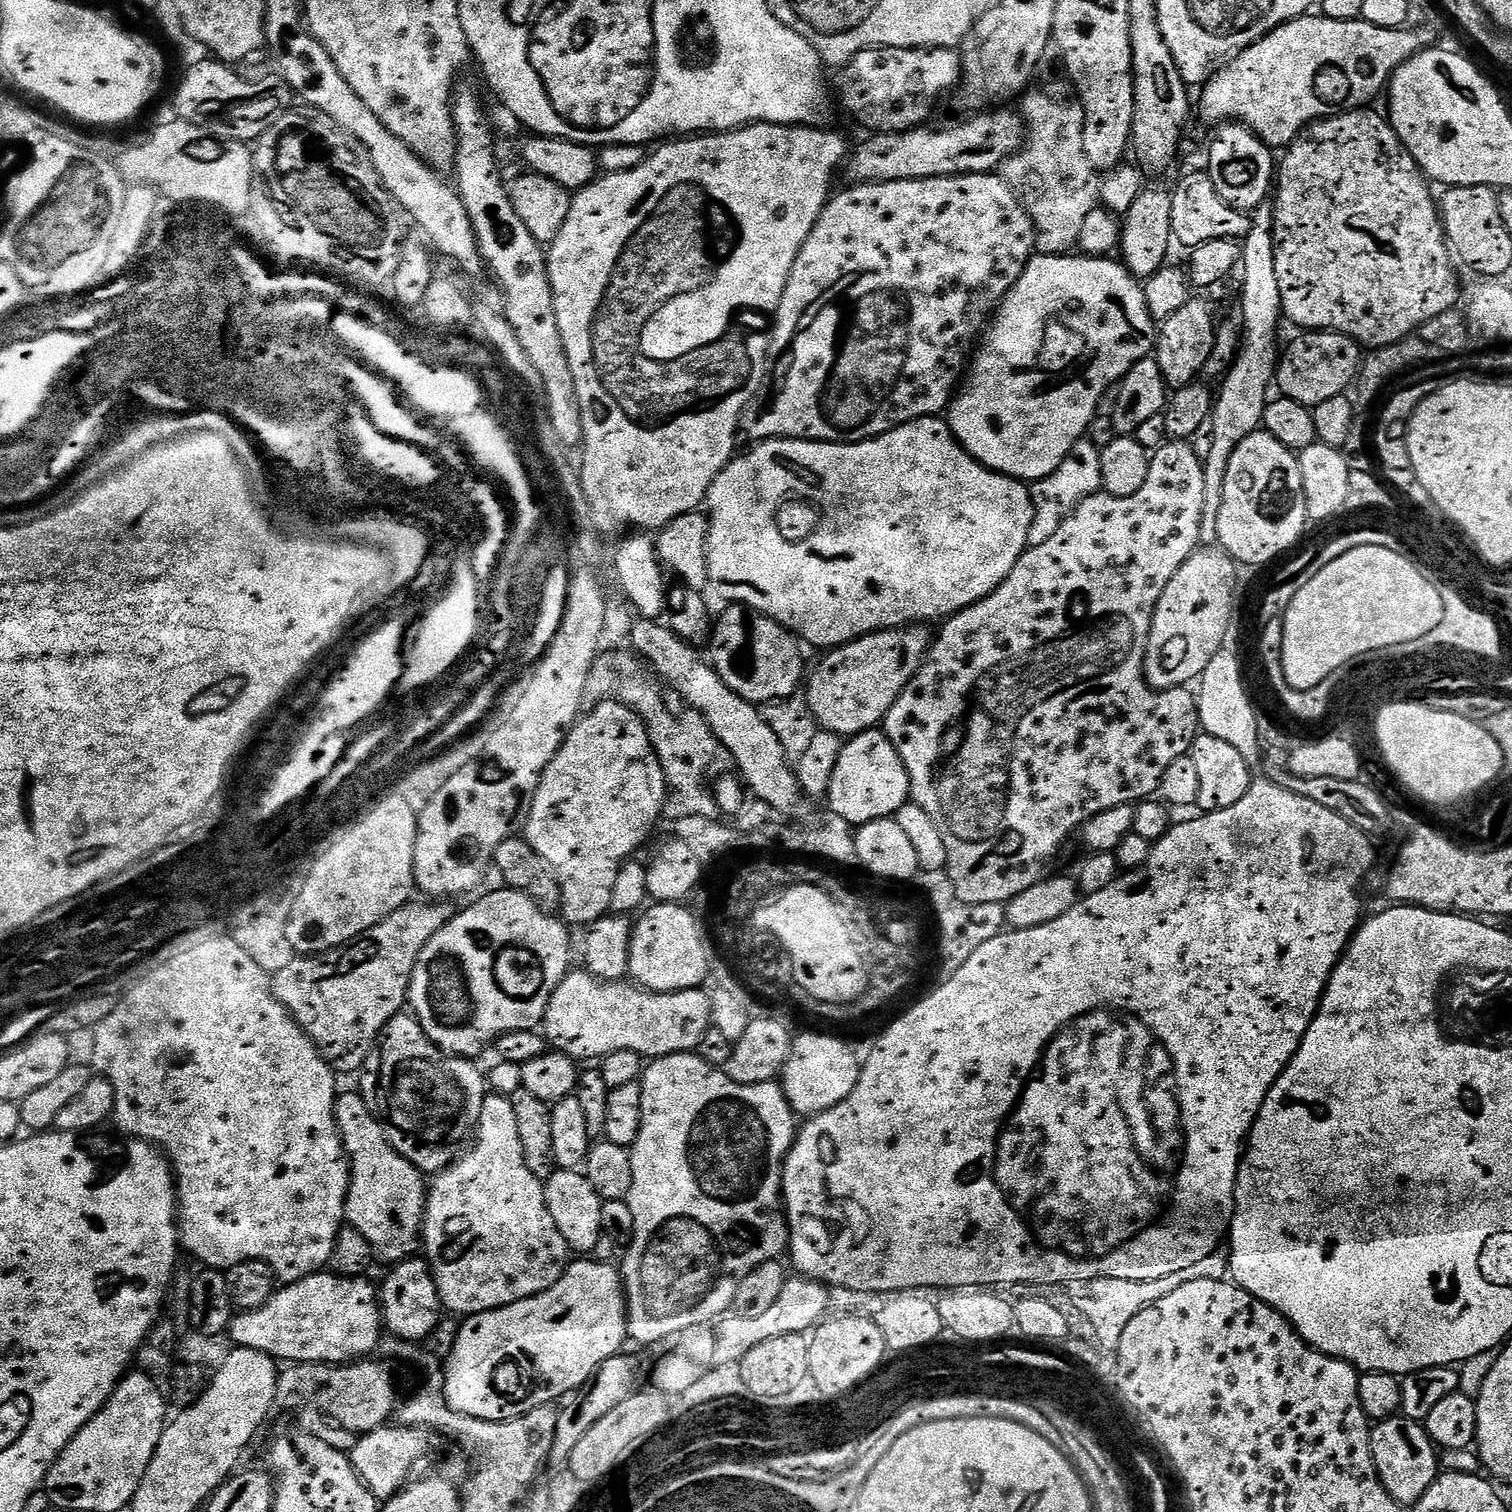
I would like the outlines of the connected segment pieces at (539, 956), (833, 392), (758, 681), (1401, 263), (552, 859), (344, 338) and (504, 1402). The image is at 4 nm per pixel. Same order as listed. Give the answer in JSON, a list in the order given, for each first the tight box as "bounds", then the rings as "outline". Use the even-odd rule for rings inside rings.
[{"bounds":[407,886,570,1058],"outline":[[[507,886],[501,887],[501,889],[501,892],[492,892],[489,896],[482,897],[477,904],[470,905],[465,912],[460,912],[457,916],[455,913],[449,919],[448,923],[442,926],[442,930],[438,930],[438,934],[434,934],[434,938],[430,938],[430,942],[426,942],[426,946],[414,966],[414,974],[410,978],[407,1003],[410,1005],[411,1015],[416,1017],[416,1020],[422,1026],[424,1035],[430,1038],[430,1042],[434,1042],[434,1046],[441,1048],[447,1056],[477,1058],[476,1056],[482,1055],[491,1044],[493,1047],[499,1041],[500,1037],[506,1034],[510,1034],[511,1032],[531,1032],[539,1029],[544,1023],[546,1006],[550,1002],[554,990],[564,981],[564,977],[570,971],[570,965],[568,965],[569,925],[559,915],[553,914],[551,916],[550,913],[543,912],[528,897],[531,895],[527,891],[517,890]]]},{"bounds":[736,172,1037,446],"outline":[[[971,172],[968,176],[935,176],[925,180],[881,180],[879,184],[858,184],[848,186],[845,192],[838,192],[825,204],[814,230],[810,230],[796,259],[796,267],[786,282],[780,304],[776,307],[776,325],[770,328],[768,341],[768,369],[764,372],[760,391],[744,409],[740,416],[740,427],[736,430],[737,441],[744,443],[745,440],[745,445],[755,446],[766,440],[821,440],[823,444],[857,444],[892,432],[912,420],[920,420],[924,416],[939,417],[947,413],[978,337],[1037,251],[1036,227],[1025,214],[1014,189],[1000,174]],[[999,212],[1004,215],[1004,220],[996,221],[992,216]]]},{"bounds":[710,604,806,706],"outline":[[[743,604],[725,608],[728,609],[720,617],[715,617],[710,632],[710,663],[722,682],[726,682],[734,694],[757,706],[768,706],[795,695],[806,680],[804,656],[800,653],[801,641],[769,616],[753,612]]]},{"bounds":[1273,110,1462,350],"outline":[[[1372,110],[1341,112],[1338,116],[1315,121],[1288,145],[1283,153],[1284,161],[1279,161],[1278,175],[1274,180],[1273,246],[1283,319],[1287,323],[1289,320],[1290,323],[1297,324],[1300,330],[1340,332],[1365,349],[1371,350],[1397,344],[1407,336],[1419,333],[1421,326],[1430,322],[1430,318],[1438,318],[1438,314],[1453,311],[1459,305],[1456,304],[1459,300],[1461,303],[1462,292],[1460,296],[1460,280],[1456,277],[1457,265],[1444,235],[1437,201],[1434,196],[1432,200],[1432,192],[1428,189],[1429,181],[1414,162],[1412,155],[1404,149],[1404,144],[1396,137],[1391,123],[1381,113],[1380,117],[1378,113],[1368,111]]]},{"bounds":[522,699,668,926],"outline":[[[617,699],[601,700],[593,708],[596,709],[585,711],[569,728],[563,746],[540,776],[540,785],[522,828],[523,839],[534,846],[551,875],[552,872],[556,875],[561,892],[558,912],[572,926],[590,926],[609,915],[618,870],[647,842],[648,835],[664,816],[664,801],[668,799],[668,783],[648,737],[645,717]]]},{"bounds":[329,312,483,418],"outline":[[[341,312],[334,315],[336,316],[330,324],[329,333],[349,351],[362,351],[367,365],[388,379],[396,388],[398,386],[413,409],[418,408],[430,414],[432,418],[438,418],[441,412],[450,410],[453,406],[457,409],[462,408],[464,404],[483,403],[483,387],[467,371],[451,368],[448,365],[435,365],[413,351],[408,352],[399,339],[385,330],[372,327],[358,316]]]},{"bounds":[442,1258,628,1423],"outline":[[[592,1258],[573,1259],[562,1279],[554,1282],[554,1286],[550,1286],[550,1290],[546,1290],[534,1298],[514,1302],[510,1306],[502,1306],[489,1312],[480,1312],[476,1316],[467,1317],[460,1324],[460,1333],[454,1342],[452,1353],[449,1354],[442,1368],[446,1380],[446,1388],[442,1395],[443,1403],[459,1413],[470,1414],[471,1417],[484,1419],[486,1422],[502,1423],[504,1420],[520,1419],[523,1416],[535,1413],[537,1410],[547,1409],[554,1405],[552,1403],[555,1400],[560,1400],[563,1396],[570,1395],[571,1392],[577,1391],[576,1393],[579,1393],[595,1377],[602,1365],[610,1358],[621,1355],[623,1348],[620,1347],[623,1346],[624,1340],[627,1341],[628,1339],[628,1301],[624,1298],[624,1286],[619,1267],[615,1263],[597,1262]]]}]

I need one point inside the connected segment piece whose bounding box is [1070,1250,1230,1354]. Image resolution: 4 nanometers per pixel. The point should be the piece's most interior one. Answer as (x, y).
(1111, 1303)

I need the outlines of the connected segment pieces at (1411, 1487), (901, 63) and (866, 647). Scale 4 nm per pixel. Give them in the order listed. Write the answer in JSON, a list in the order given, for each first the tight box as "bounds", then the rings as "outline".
[{"bounds":[1372,1414,1438,1506],"outline":[[[1397,1414],[1379,1421],[1372,1428],[1372,1457],[1382,1486],[1398,1503],[1411,1506],[1430,1490],[1438,1475],[1438,1449],[1419,1420],[1407,1420]]]},{"bounds":[834,48,961,134],"outline":[[[867,48],[862,50],[855,56],[850,63],[843,65],[839,69],[840,72],[836,76],[836,84],[834,80],[834,92],[840,95],[840,104],[861,124],[864,128],[869,128],[867,131],[872,134],[881,132],[907,132],[910,128],[919,128],[925,123],[924,120],[932,112],[932,107],[943,98],[944,92],[950,88],[955,89],[959,85],[961,78],[960,70],[960,53],[959,51],[950,48]]]},{"bounds":[806,626,930,738],"outline":[[[924,626],[887,628],[831,649],[813,672],[811,669],[806,684],[809,709],[819,727],[841,738],[875,729],[924,663],[930,647],[928,631]]]}]

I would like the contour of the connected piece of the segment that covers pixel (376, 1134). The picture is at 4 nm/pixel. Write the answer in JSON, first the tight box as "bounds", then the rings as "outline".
{"bounds":[336,1091,425,1266],"outline":[[[341,1091],[337,1095],[336,1125],[350,1169],[348,1201],[344,1204],[347,1227],[358,1230],[370,1242],[373,1257],[377,1261],[385,1260],[388,1266],[415,1257],[422,1244],[425,1177],[419,1168],[394,1150],[359,1091]]]}

